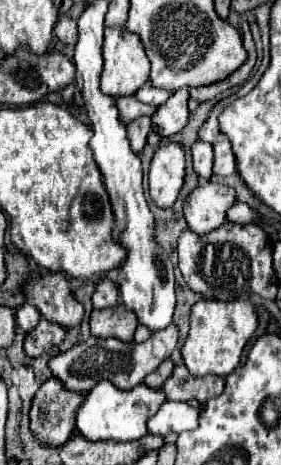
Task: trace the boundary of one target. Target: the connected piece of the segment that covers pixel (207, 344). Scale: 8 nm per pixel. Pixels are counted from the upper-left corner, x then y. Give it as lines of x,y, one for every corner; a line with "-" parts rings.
202,298
192,306
190,312
190,330
188,338
182,346
182,360
190,374
194,376
228,376
234,372
234,368
240,364
242,350
250,336
254,334
258,322
256,322
256,310
250,300
210,300

